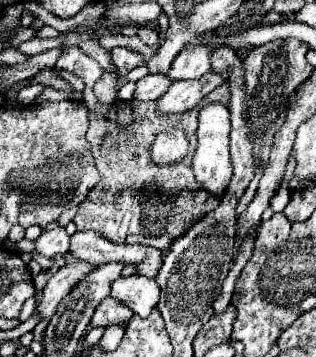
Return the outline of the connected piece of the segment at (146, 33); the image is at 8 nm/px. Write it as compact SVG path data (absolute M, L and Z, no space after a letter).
M144 25L144 27L138 29L136 35L142 39L142 43L146 43L146 45L150 45L150 47L158 47L158 31L156 31L154 27Z

